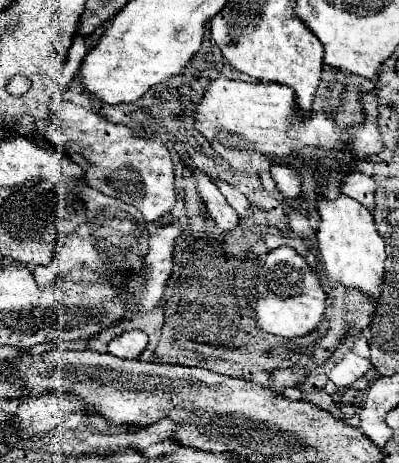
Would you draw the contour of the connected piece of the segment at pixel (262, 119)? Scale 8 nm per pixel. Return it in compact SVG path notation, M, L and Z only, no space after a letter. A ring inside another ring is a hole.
M227 77L213 79L193 111L195 129L209 141L209 145L237 171L263 171L273 163L289 163L303 179L301 209L311 211L317 205L317 197L325 195L335 199L341 193L343 177L353 169L355 159L375 155L383 149L383 141L377 127L377 97L363 95L363 107L367 121L353 127L349 133L337 129L335 121L323 113L299 119L295 109L293 91L275 83L245 83Z

